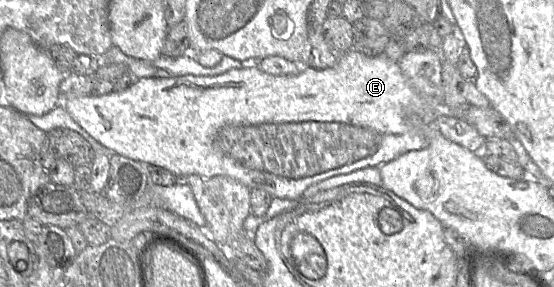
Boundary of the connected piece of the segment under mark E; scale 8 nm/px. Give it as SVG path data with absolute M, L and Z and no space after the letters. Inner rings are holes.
M354 49L344 52L340 61L333 67L325 69L305 67L302 72L296 75L273 76L263 72L256 64L245 64L240 68L231 69L216 76L184 75L170 78L135 79L133 84L124 91L112 91L103 96L87 95L64 98L62 105L77 124L115 154L134 161L163 167L178 179L185 179L190 175L226 176L243 183L248 188L264 189L273 198L301 199L305 189L322 180L367 167L379 168L382 164L406 152L426 147L424 136L416 131L407 120L408 114L424 110L424 98L409 85L401 72L399 63L384 55L368 57Z

